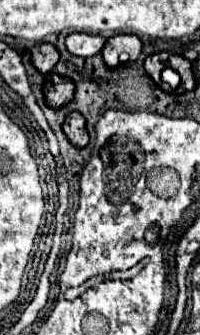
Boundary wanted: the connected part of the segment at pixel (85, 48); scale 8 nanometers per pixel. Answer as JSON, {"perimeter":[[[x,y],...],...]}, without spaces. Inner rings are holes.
{"perimeter":[[[71,33],[67,35],[67,49],[69,53],[77,57],[93,57],[101,53],[105,45],[105,37],[101,35],[89,35],[89,33]]]}

